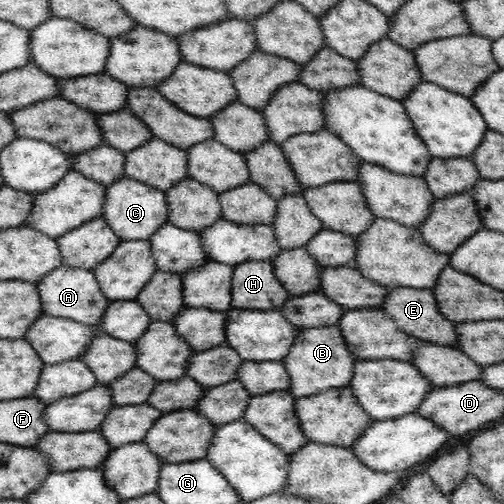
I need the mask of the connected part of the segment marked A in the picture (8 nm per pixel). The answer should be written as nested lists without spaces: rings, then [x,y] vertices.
[[[62,265],[43,276],[43,279],[40,279],[35,285],[44,313],[56,318],[75,320],[88,326],[100,325],[105,310],[111,302],[102,294],[92,269]]]

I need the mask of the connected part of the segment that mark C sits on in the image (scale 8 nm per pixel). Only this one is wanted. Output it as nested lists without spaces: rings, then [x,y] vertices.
[[[120,177],[112,182],[112,186],[106,187],[106,204],[103,205],[101,217],[121,239],[148,240],[158,228],[168,223],[166,196],[159,189],[139,180]]]

